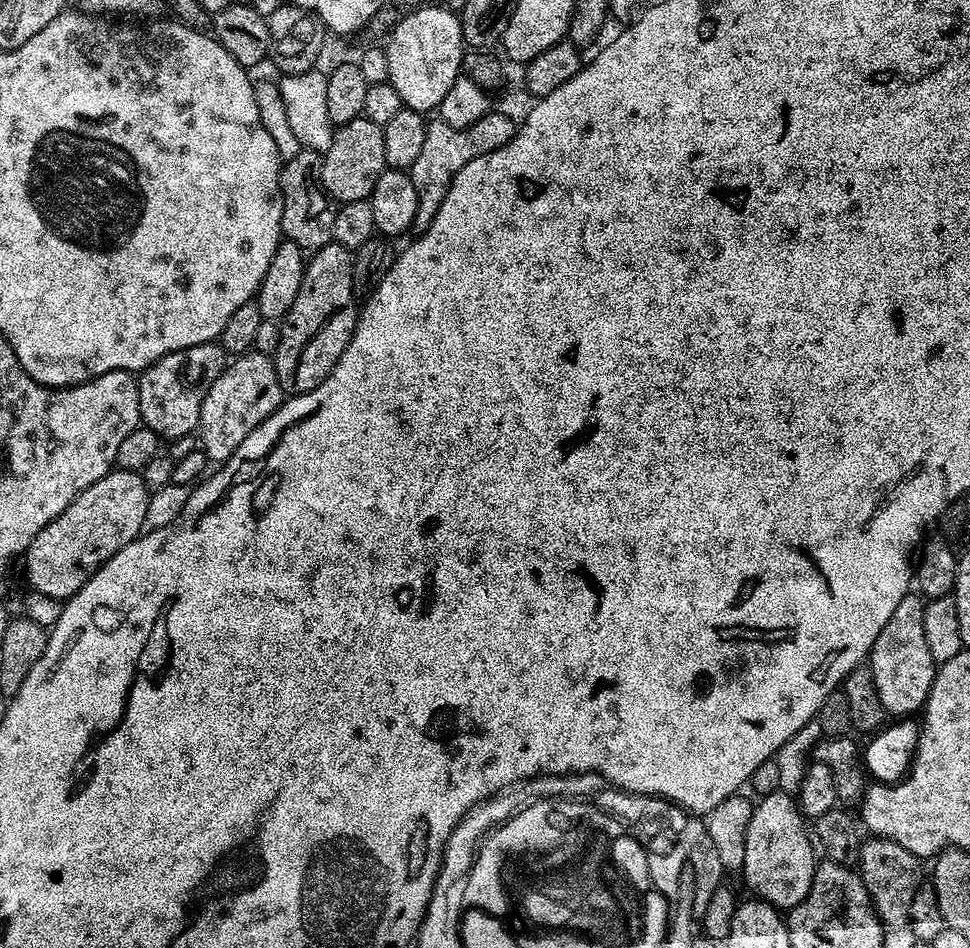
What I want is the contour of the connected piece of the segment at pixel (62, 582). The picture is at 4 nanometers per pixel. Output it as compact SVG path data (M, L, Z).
M113 470L107 472L94 486L82 490L54 522L50 522L42 530L38 530L38 538L30 542L27 552L22 557L22 568L28 575L28 588L38 594L50 594L50 598L61 602L71 600L89 578L103 566L103 564L118 550L122 550L131 540L137 539L142 533L142 522L146 518L146 506L150 493L144 485L143 475L139 472L121 472Z

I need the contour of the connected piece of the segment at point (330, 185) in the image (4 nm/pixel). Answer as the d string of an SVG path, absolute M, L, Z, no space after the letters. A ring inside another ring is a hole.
M361 116L339 125L333 131L330 149L323 153L321 159L320 180L333 201L360 201L371 197L386 167L384 127Z

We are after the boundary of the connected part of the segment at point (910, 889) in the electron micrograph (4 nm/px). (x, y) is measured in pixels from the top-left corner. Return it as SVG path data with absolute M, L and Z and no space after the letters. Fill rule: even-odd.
M868 838L860 851L858 875L868 887L872 905L880 915L881 924L889 929L903 929L908 922L910 902L914 902L916 889L922 883L920 877L921 857L916 856L906 846L898 846L898 842L883 838Z

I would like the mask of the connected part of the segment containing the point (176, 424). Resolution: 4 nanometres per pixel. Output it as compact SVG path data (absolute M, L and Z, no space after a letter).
M216 342L183 348L155 360L138 376L143 427L154 430L168 442L193 435L200 427L202 402L225 367L226 353Z

